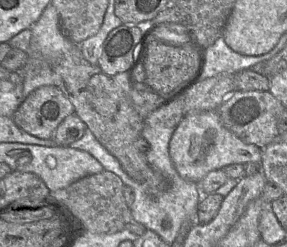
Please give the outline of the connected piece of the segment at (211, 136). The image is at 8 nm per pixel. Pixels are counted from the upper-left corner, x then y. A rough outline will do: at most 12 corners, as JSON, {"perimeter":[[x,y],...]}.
{"perimeter":[[217,110],[184,115],[169,142],[178,174],[199,183],[262,149]]}

